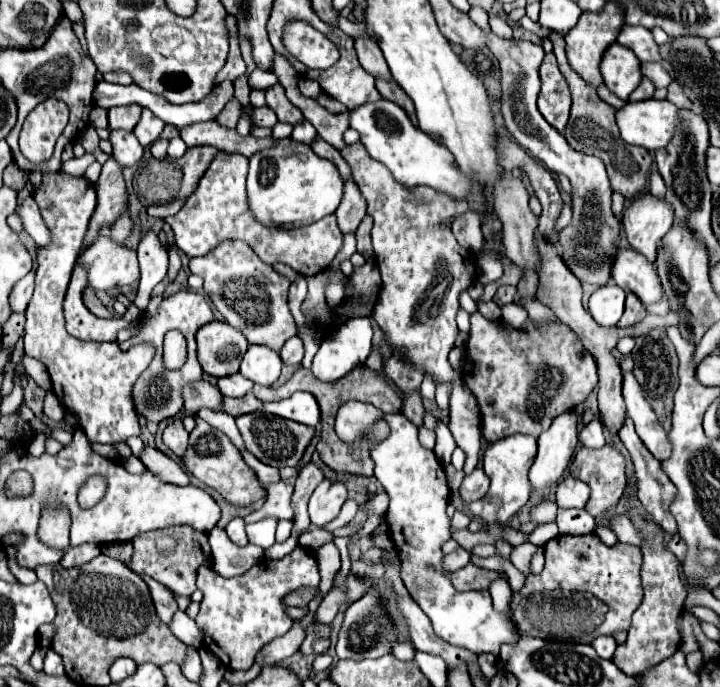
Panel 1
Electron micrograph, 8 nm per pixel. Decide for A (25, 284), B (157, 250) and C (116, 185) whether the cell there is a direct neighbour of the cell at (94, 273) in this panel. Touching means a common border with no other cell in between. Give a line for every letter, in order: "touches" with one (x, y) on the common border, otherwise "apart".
A: apart
B: touches (138, 268)
C: touches (91, 244)

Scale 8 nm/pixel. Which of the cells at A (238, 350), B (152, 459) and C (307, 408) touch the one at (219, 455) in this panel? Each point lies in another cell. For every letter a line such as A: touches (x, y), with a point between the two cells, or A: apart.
A: apart
B: touches (183, 466)
C: apart

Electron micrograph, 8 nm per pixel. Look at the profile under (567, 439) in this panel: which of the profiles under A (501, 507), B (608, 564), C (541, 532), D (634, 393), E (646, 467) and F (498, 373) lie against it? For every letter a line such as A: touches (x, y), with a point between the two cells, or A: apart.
A: touches (530, 466)
B: apart
C: apart
D: apart
E: apart
F: touches (553, 421)

